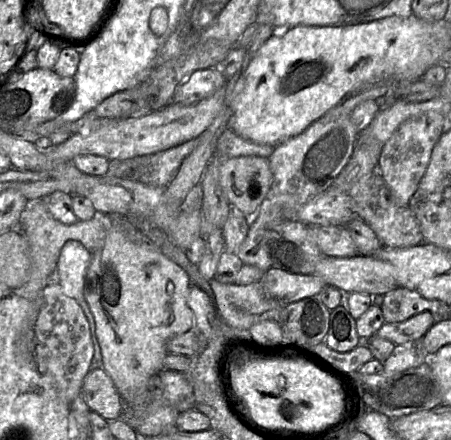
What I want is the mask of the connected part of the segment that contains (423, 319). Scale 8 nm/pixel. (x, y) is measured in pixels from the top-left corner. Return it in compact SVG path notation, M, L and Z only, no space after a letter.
M422 312L402 322L384 323L374 336L398 346L423 338L435 323L431 313Z

